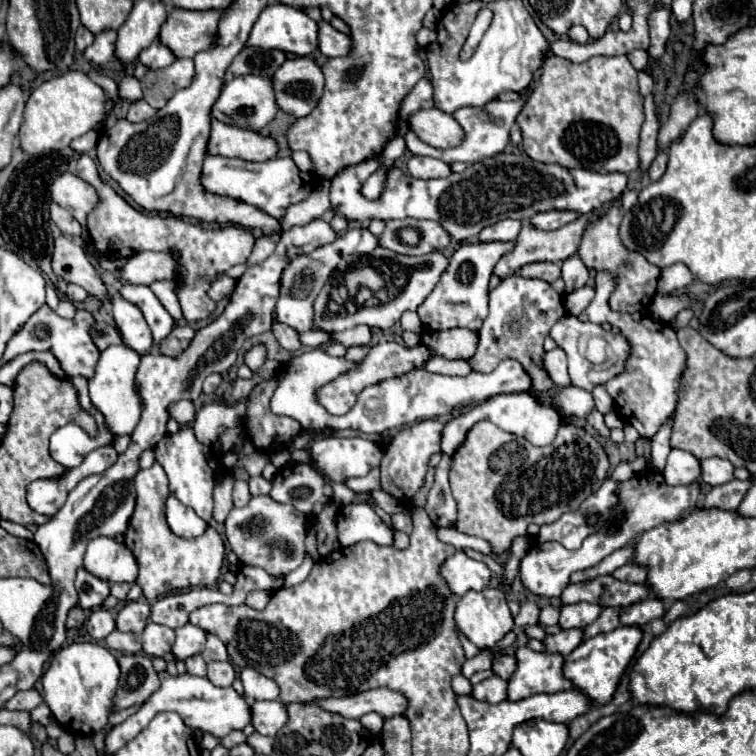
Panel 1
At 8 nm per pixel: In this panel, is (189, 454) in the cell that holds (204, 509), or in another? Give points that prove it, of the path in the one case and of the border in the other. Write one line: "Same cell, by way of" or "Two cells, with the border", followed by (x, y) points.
Same cell, by way of (192, 482)

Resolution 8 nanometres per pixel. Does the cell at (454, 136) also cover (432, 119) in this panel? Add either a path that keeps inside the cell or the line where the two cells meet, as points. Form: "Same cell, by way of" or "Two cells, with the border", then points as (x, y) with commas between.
Same cell, by way of (445, 124)

